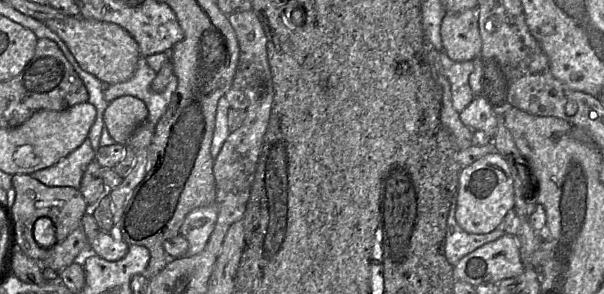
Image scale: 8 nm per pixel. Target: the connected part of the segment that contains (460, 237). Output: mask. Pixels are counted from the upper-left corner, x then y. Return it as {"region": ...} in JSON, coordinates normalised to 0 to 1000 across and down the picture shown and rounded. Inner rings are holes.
{"region":[[[752,667],[742,721],[737,833],[738,878],[748,905],[752,905],[770,867],[838,796],[826,776],[805,796],[773,793],[758,765],[753,741],[753,714],[755,673]]]}

